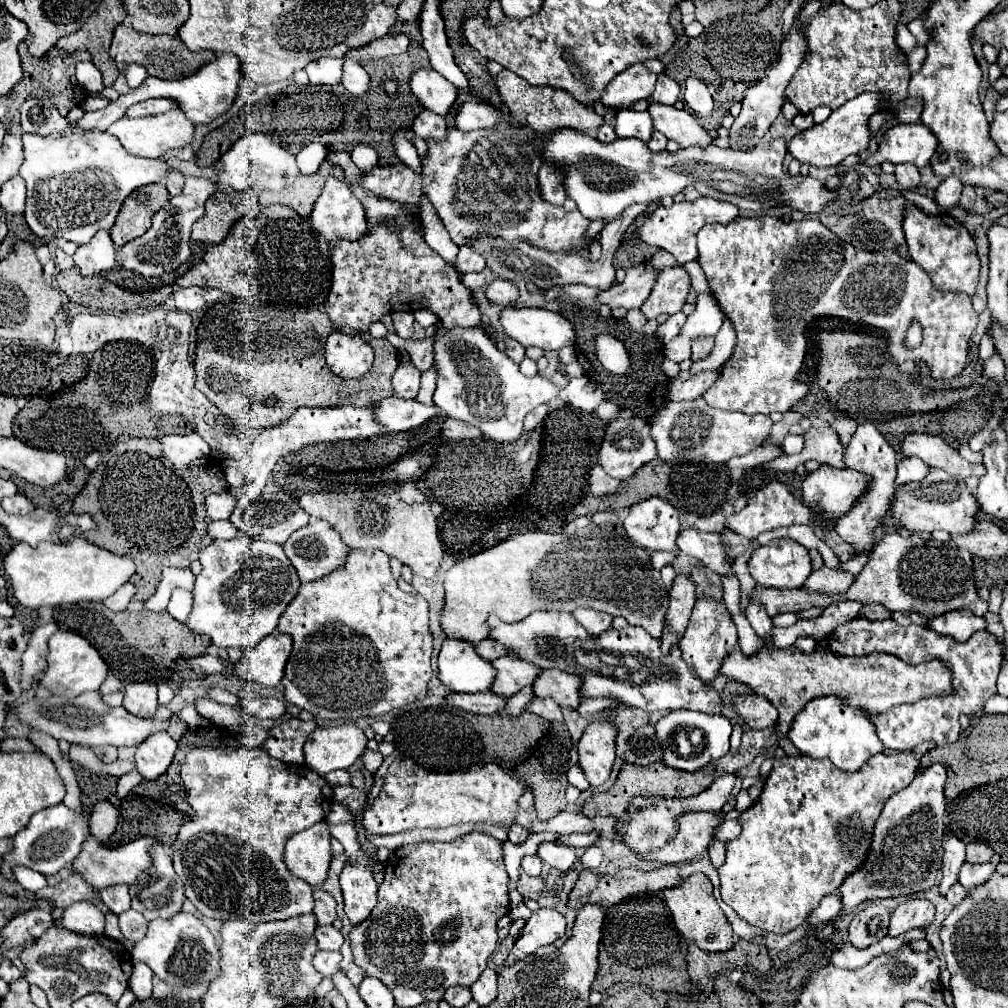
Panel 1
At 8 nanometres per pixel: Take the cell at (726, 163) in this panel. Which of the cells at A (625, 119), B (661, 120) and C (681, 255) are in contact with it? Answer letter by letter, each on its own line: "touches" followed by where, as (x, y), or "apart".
A: touches (632, 138)
B: touches (696, 145)
C: touches (721, 200)

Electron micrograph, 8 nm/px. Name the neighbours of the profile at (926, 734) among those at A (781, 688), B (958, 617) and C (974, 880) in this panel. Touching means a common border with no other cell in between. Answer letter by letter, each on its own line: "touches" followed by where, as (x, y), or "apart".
A: touches (901, 661)
B: touches (953, 637)
C: apart

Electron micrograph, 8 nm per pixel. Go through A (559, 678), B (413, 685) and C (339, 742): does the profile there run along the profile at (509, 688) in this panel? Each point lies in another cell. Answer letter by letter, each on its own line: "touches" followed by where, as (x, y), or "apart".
A: touches (537, 676)
B: apart
C: apart

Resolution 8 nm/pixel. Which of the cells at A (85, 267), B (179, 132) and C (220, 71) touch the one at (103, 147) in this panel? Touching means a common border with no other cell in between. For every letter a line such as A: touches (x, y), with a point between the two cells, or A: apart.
A: touches (93, 235)
B: touches (127, 150)
C: touches (89, 129)

